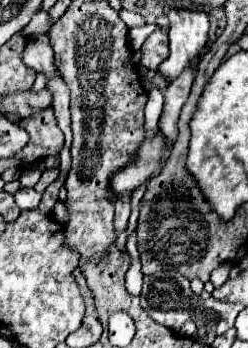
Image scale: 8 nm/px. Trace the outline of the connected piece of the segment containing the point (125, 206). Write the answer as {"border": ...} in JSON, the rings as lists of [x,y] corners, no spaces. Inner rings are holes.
{"border":[[[130,193],[126,195],[120,195],[116,199],[116,215],[114,215],[114,231],[116,235],[120,235],[128,223],[128,217],[130,217]]]}

